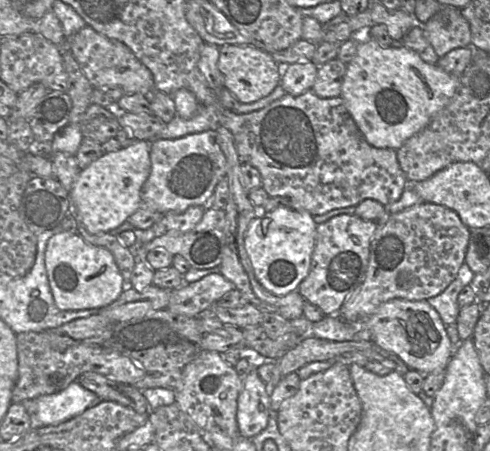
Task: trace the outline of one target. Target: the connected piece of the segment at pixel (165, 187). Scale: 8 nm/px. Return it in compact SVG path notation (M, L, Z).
M216 130L188 134L177 139L152 141L150 162L150 175L141 188L141 199L162 215L168 212L181 214L190 206L208 207L217 183L226 178L226 157L217 142Z

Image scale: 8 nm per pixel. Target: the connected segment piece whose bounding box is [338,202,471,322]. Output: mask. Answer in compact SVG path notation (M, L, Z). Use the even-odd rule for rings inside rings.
M422 202L417 205L413 205L407 209L399 211L394 214L390 214L389 219L383 225L379 225L371 238L370 242L370 251L369 251L369 260L367 269L364 275L363 280L361 283L349 294L341 308L339 310L339 317L346 322L356 322L358 320L363 320L368 316L372 315L376 312L380 305L383 303L392 300L392 299L405 299L405 300L427 300L429 298L435 297L442 293L456 278L458 271L462 264L465 261L467 248L471 239L471 230L465 226L460 217L457 213L445 206L429 203L429 202Z

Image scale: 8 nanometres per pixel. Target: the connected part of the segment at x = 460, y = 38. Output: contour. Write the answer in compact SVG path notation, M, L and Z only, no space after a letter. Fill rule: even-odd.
M443 5L439 12L421 25L439 58L453 49L471 45L470 24L461 9L455 6Z

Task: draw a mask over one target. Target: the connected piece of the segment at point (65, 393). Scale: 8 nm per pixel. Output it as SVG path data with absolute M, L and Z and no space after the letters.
M78 381L70 383L66 389L58 393L42 395L35 400L37 412L30 415L32 429L68 421L102 401L95 393L82 387Z

